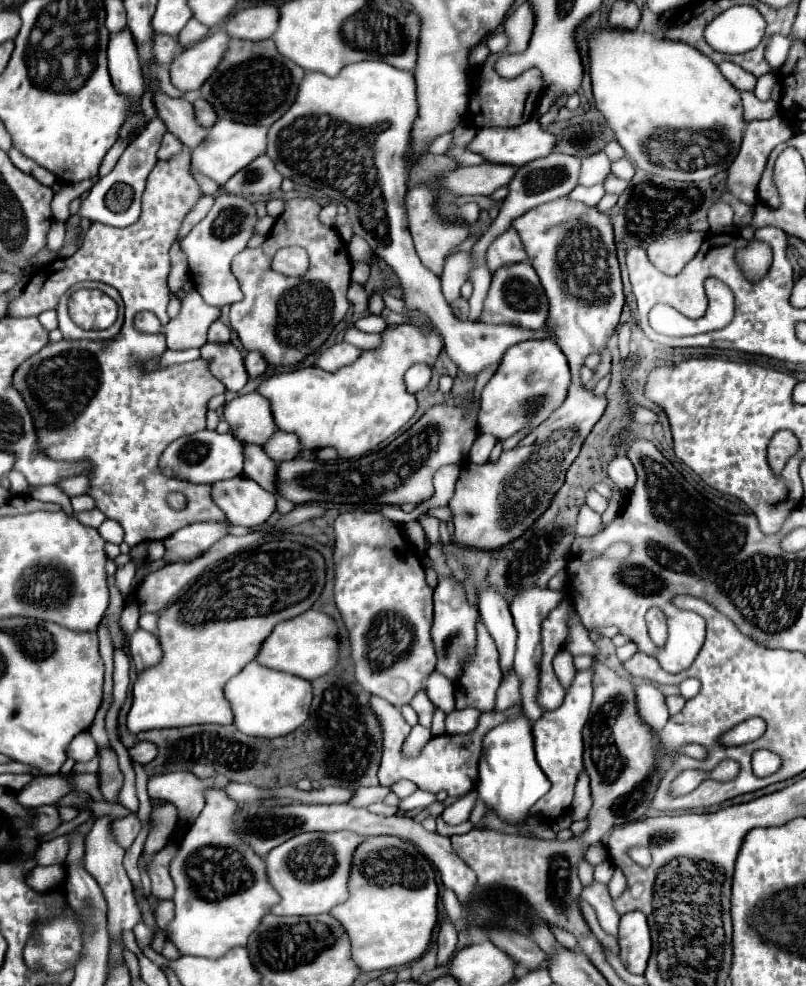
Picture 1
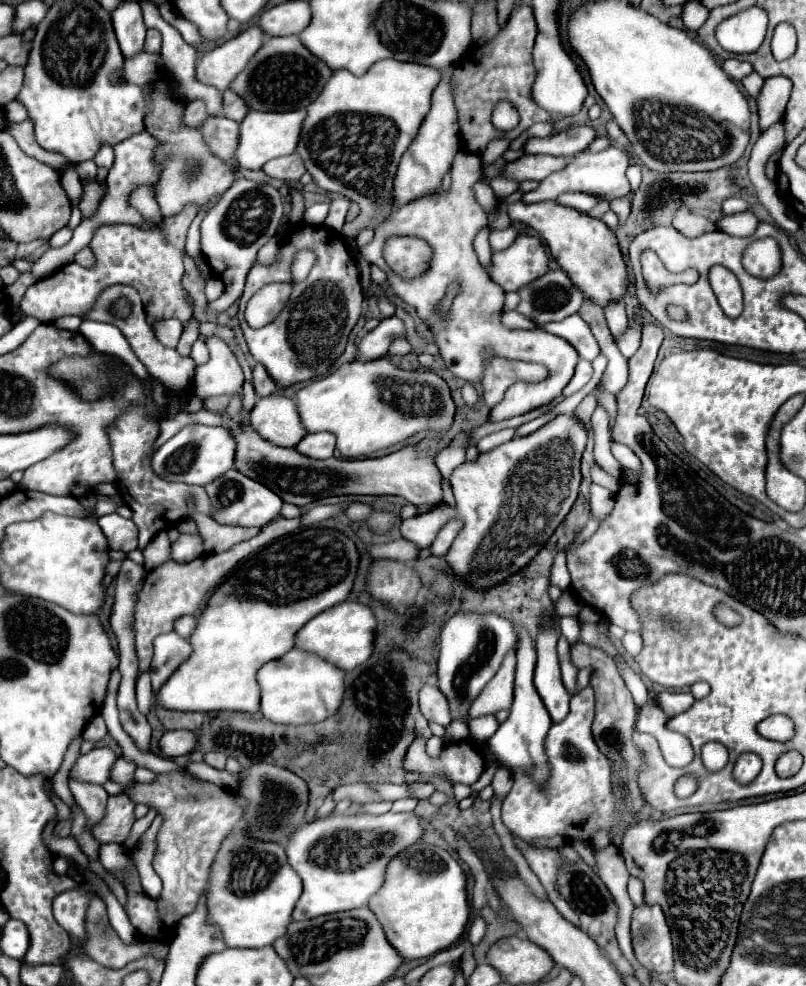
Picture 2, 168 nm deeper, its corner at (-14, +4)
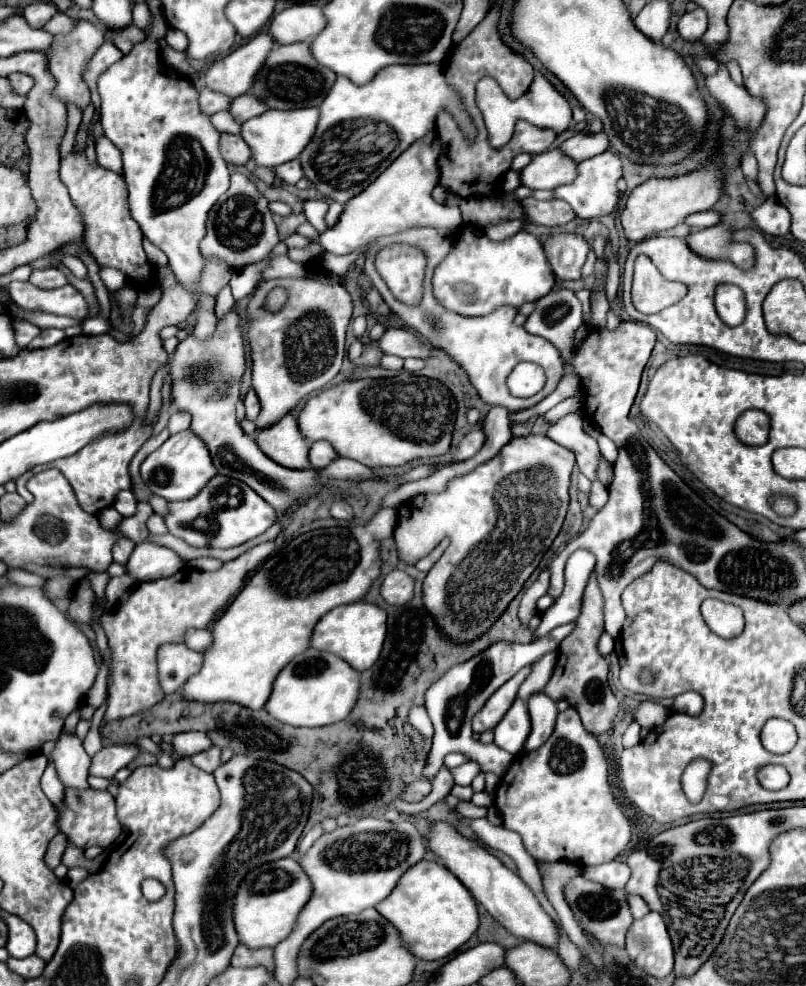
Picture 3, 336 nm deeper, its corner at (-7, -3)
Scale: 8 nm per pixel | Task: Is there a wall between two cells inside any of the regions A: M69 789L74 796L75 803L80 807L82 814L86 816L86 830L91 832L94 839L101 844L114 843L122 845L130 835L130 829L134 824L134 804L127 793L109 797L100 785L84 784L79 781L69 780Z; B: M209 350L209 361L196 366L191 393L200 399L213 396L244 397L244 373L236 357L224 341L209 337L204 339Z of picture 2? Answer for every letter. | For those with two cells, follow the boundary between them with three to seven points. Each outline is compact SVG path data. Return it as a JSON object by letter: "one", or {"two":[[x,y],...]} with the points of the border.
{"A":{"two":[[109,797],[106,800],[103,818],[92,832]]},"B":"one"}

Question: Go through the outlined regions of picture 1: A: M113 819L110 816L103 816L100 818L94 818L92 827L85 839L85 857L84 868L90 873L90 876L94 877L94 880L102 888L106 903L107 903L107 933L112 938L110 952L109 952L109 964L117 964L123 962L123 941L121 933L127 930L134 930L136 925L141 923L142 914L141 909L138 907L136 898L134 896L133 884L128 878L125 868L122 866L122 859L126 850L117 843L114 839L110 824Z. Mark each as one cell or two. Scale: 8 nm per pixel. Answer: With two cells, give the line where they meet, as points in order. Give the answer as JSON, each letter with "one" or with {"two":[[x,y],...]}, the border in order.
{"A":"one"}

